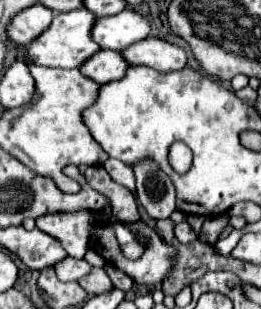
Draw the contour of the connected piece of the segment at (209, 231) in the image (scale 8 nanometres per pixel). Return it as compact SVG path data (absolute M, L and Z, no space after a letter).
M223 215L213 217L213 219L205 219L203 229L201 229L201 233L199 233L199 239L201 239L203 243L213 245L213 243L221 237L221 233L223 233L223 229L225 229L227 225L229 225L229 219L223 217Z

